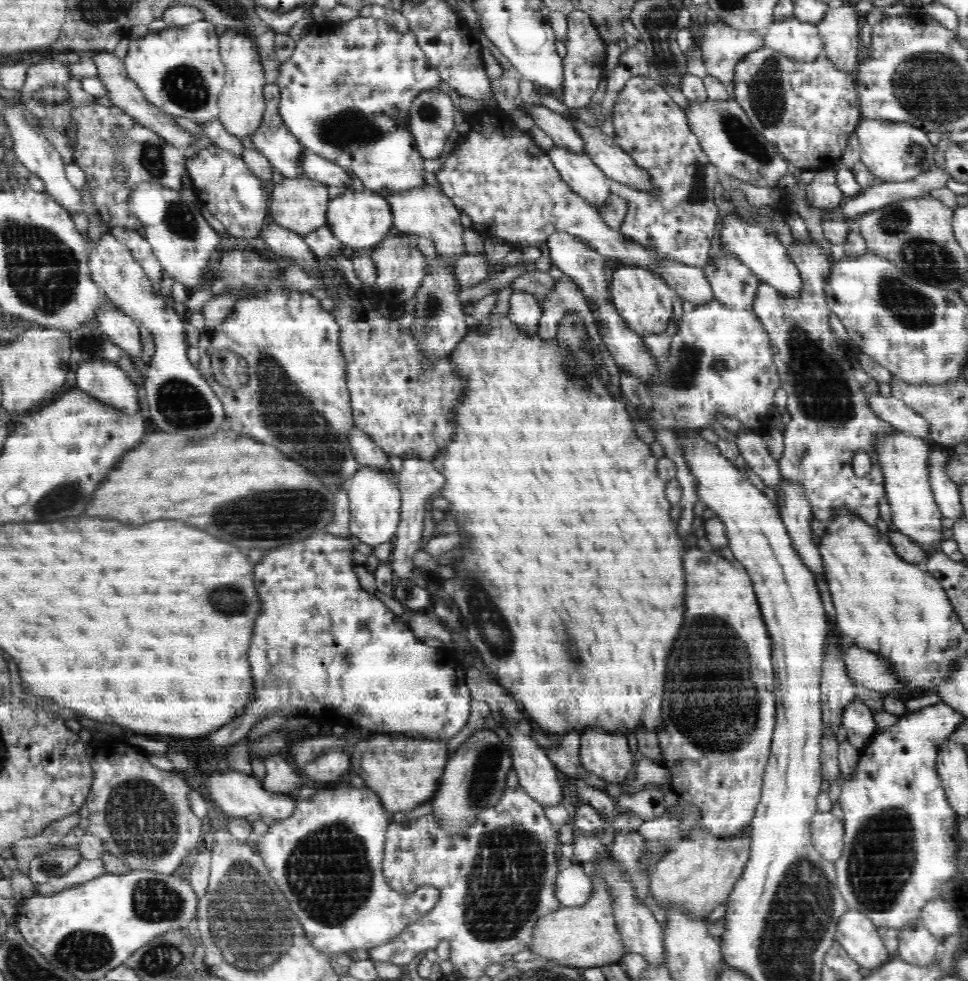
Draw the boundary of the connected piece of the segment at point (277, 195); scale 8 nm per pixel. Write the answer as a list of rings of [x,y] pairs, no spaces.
[[[285,177],[281,182],[273,183],[270,188],[268,218],[274,220],[278,227],[291,229],[298,235],[311,235],[321,226],[327,224],[327,204],[330,200],[328,187],[316,181],[302,178]]]

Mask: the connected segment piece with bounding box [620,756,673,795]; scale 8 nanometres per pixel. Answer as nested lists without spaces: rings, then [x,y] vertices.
[[[638,756],[634,768],[634,782],[621,785],[620,795],[637,793],[648,785],[658,785],[660,791],[664,792],[672,788],[672,777],[668,768],[663,764],[652,761],[650,758]]]

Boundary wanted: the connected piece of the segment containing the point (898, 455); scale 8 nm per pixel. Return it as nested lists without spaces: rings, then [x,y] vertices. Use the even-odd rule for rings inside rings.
[[[896,431],[878,444],[879,460],[885,477],[885,496],[890,505],[892,528],[909,536],[925,554],[934,554],[942,539],[942,516],[935,503],[930,483],[930,443],[904,432]]]

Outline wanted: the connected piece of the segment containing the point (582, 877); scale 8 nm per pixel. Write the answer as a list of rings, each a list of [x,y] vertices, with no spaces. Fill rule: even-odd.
[[[573,865],[558,870],[554,895],[561,906],[582,905],[592,893],[592,878],[588,867]]]

